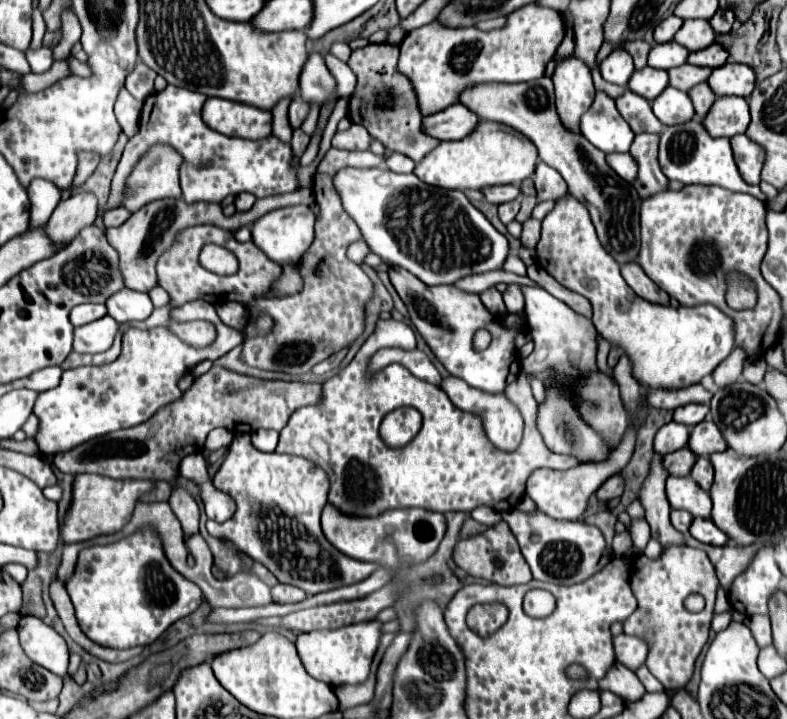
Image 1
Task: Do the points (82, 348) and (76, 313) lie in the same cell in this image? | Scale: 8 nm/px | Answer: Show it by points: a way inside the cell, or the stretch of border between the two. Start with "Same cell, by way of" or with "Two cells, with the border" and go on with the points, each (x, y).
Two cells, with the border (74, 327), (84, 326), (85, 324), (89, 324), (89, 322), (100, 320), (101, 318), (103, 318), (103, 316), (108, 315)

